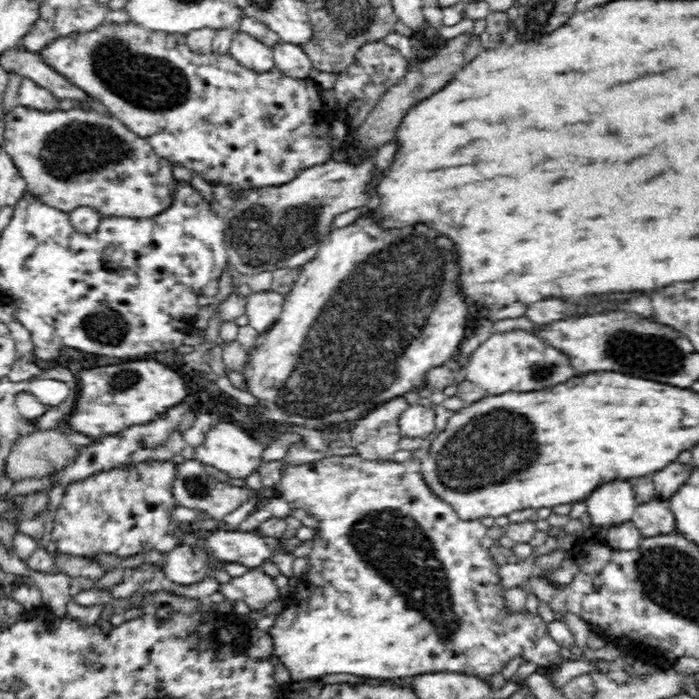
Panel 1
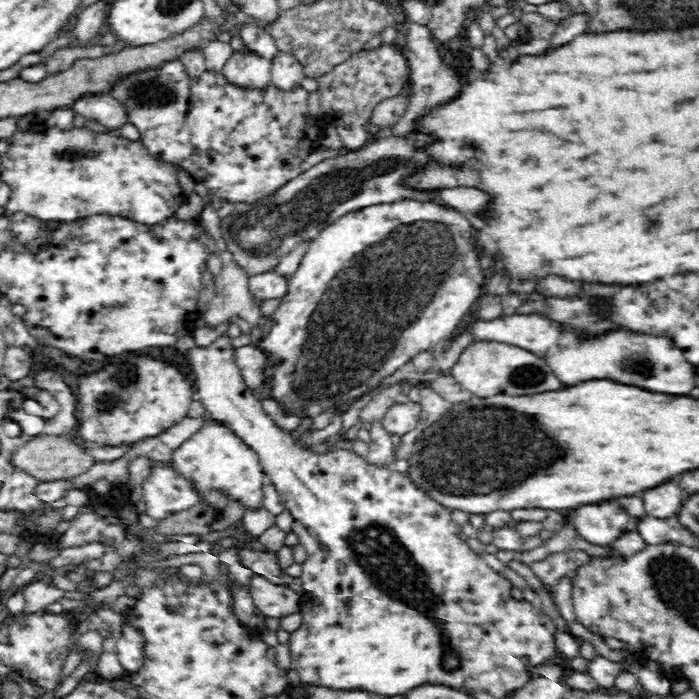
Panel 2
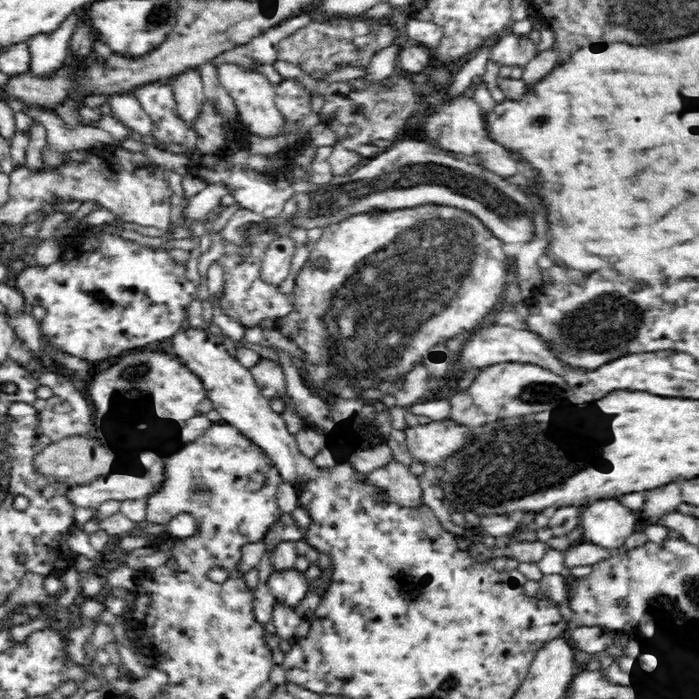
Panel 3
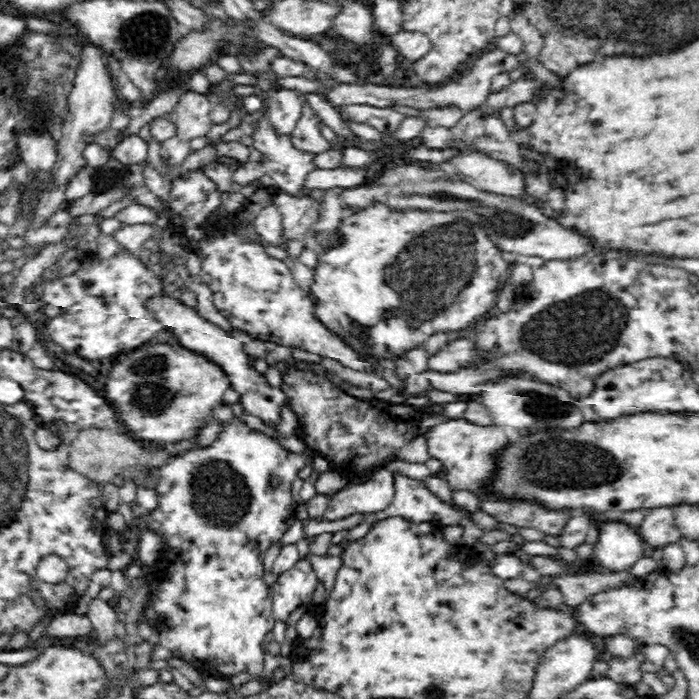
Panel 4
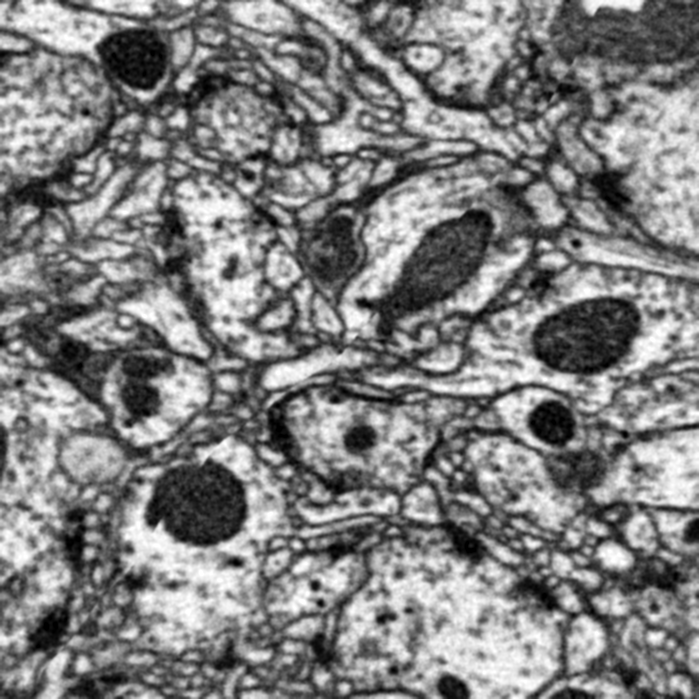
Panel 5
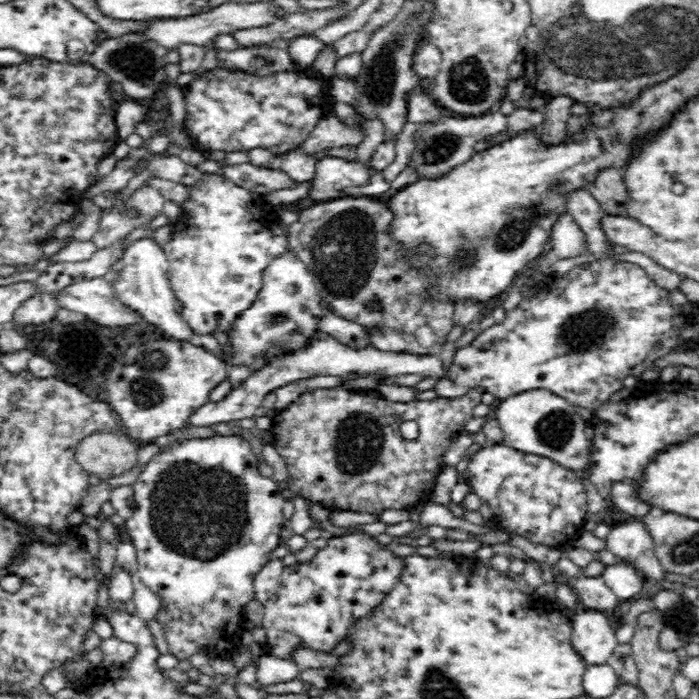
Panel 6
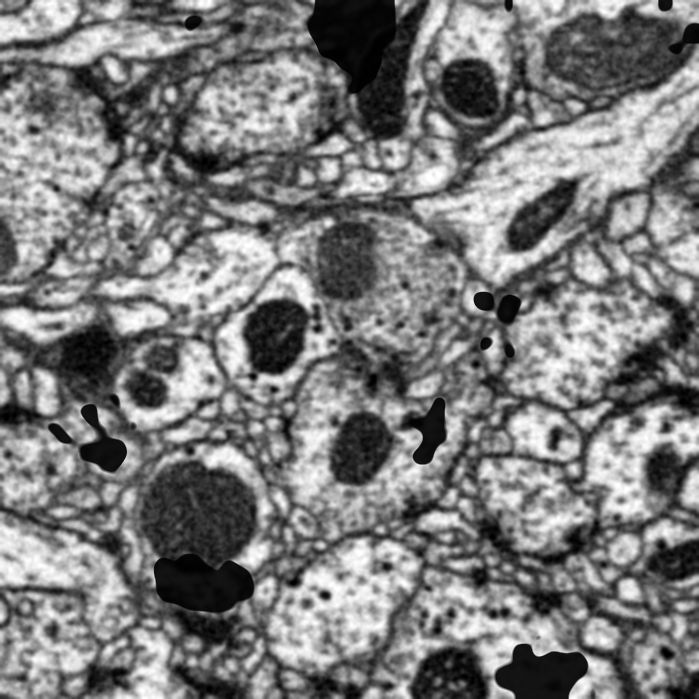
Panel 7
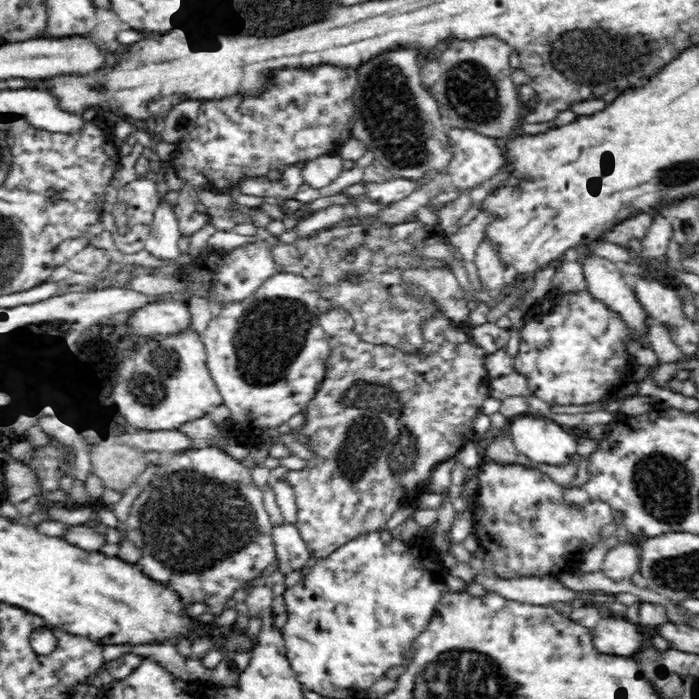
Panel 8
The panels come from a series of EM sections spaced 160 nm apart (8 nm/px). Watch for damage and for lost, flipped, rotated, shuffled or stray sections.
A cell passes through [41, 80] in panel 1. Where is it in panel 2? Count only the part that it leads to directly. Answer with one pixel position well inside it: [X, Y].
[98, 106]

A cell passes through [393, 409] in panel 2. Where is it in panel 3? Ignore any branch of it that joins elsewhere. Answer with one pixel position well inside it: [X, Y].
[430, 443]

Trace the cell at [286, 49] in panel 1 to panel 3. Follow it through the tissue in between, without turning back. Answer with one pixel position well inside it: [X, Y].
[294, 99]

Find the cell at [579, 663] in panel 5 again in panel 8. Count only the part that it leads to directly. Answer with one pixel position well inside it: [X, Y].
[614, 636]

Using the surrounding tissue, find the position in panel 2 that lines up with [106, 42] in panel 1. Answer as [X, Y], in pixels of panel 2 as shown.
[108, 46]

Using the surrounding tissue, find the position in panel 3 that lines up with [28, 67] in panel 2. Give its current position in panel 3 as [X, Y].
[28, 54]

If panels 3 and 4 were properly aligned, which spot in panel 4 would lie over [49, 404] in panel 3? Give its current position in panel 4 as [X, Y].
[59, 400]

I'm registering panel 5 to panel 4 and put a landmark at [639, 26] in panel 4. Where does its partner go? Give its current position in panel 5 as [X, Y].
[657, 27]

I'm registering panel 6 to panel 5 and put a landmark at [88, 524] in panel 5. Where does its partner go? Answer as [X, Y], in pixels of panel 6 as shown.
[98, 515]

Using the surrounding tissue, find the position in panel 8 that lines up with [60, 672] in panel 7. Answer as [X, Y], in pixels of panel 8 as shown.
[50, 678]

